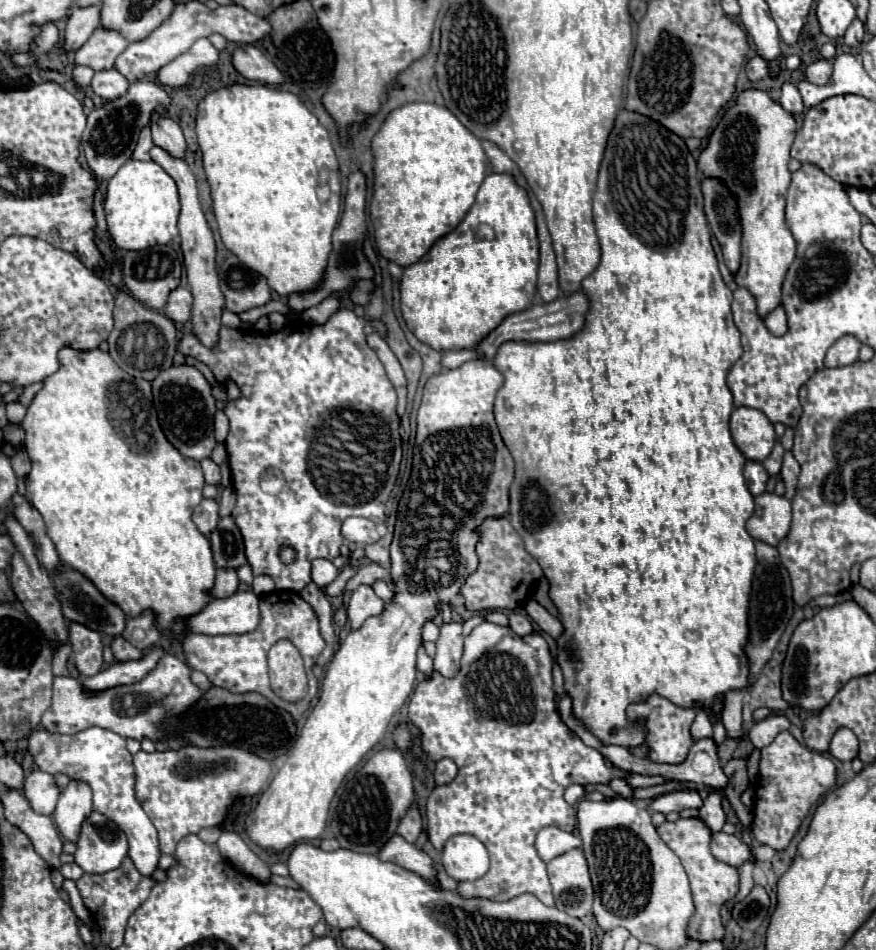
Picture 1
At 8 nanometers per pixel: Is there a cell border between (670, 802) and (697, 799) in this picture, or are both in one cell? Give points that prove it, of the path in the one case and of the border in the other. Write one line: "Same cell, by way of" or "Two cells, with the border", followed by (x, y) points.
Same cell, by way of (684, 799)

